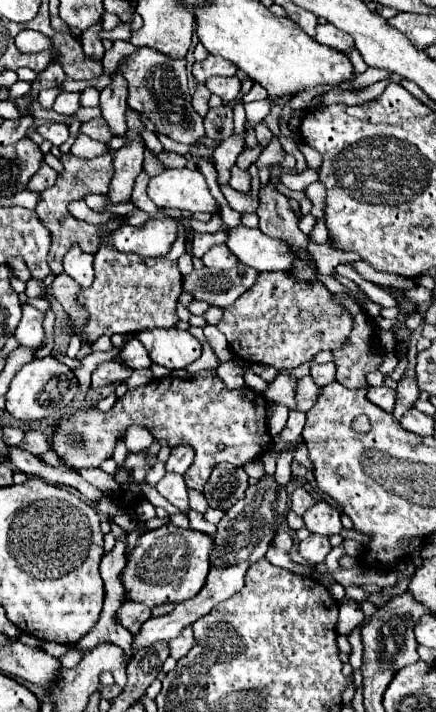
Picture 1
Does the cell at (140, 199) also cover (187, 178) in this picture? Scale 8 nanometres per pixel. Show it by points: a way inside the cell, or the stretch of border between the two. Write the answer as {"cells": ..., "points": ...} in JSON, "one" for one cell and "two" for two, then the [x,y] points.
{"cells":"two","points":[[151,178],[150,182],[148,183],[148,197],[150,197],[150,199],[160,208]]}

